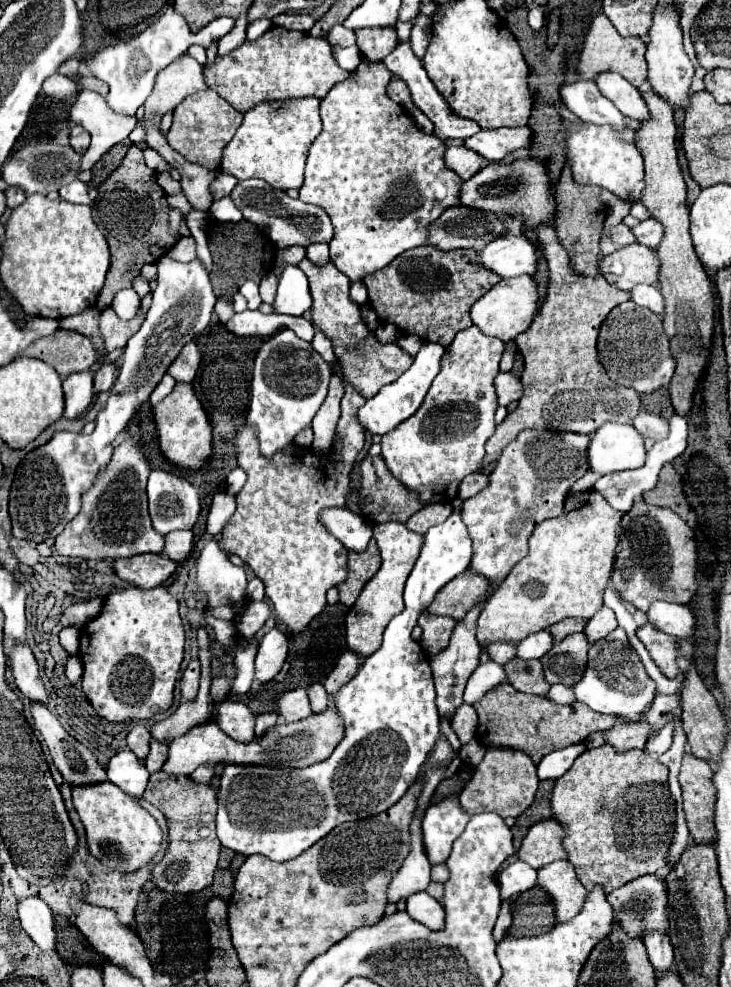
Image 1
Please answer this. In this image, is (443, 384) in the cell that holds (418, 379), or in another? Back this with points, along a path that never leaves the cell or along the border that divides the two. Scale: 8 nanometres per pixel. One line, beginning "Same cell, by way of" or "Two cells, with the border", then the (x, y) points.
Two cells, with the border (395, 429), (399, 424), (407, 421), (407, 418), (410, 418), (421, 407), (435, 376), (439, 373), (440, 361), (445, 353), (445, 347)

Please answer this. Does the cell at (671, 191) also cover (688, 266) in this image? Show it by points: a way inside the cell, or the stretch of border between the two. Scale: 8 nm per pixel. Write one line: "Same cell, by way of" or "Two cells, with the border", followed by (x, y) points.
Same cell, by way of (675, 229)

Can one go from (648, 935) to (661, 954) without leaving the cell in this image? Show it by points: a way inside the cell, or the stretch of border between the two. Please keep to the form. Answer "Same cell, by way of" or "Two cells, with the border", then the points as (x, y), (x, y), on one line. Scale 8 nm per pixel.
Same cell, by way of (658, 946)

